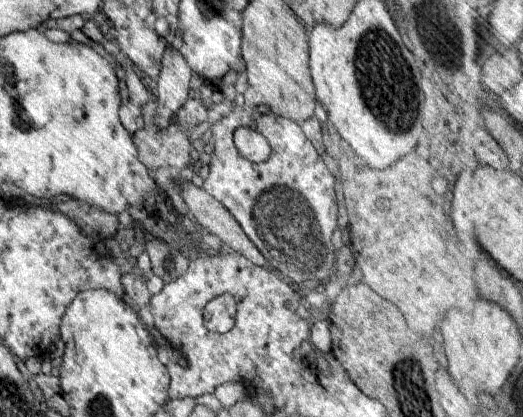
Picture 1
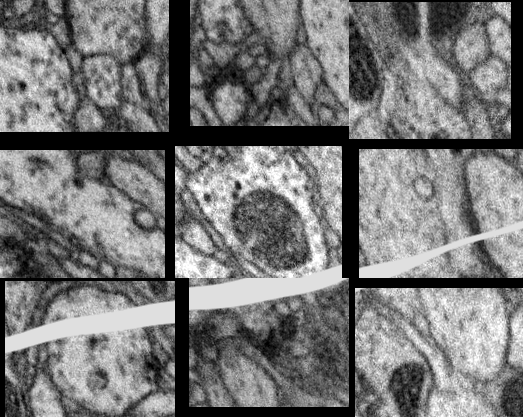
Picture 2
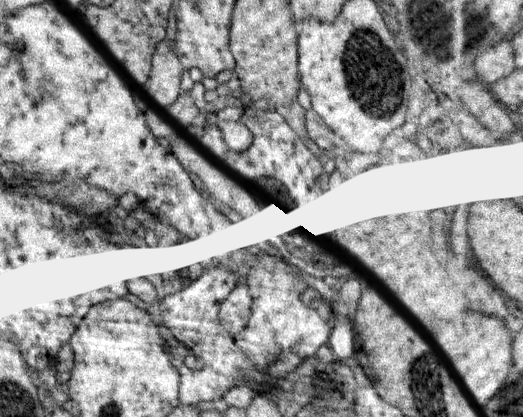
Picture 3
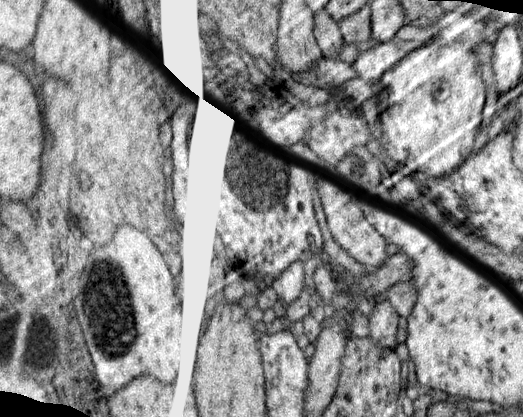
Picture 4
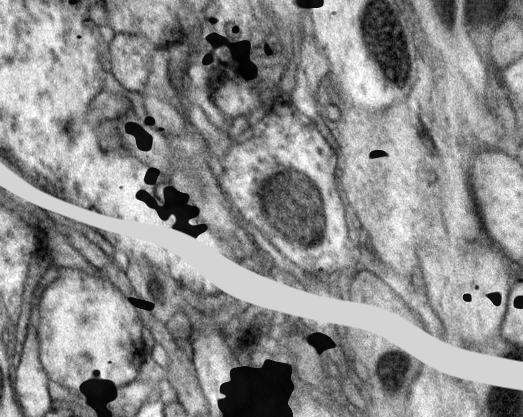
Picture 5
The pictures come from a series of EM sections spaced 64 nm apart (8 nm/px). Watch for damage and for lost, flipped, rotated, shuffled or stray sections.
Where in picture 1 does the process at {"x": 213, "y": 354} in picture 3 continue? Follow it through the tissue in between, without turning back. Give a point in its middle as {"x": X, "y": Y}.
{"x": 259, "y": 348}

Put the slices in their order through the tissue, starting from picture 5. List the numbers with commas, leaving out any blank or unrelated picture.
5, 2, 4, 3, 1

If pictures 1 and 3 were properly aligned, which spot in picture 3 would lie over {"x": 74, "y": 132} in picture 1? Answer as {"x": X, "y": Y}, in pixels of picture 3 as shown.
{"x": 85, "y": 107}

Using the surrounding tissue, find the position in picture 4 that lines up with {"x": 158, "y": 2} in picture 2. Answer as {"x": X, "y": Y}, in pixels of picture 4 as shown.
{"x": 317, "y": 391}

